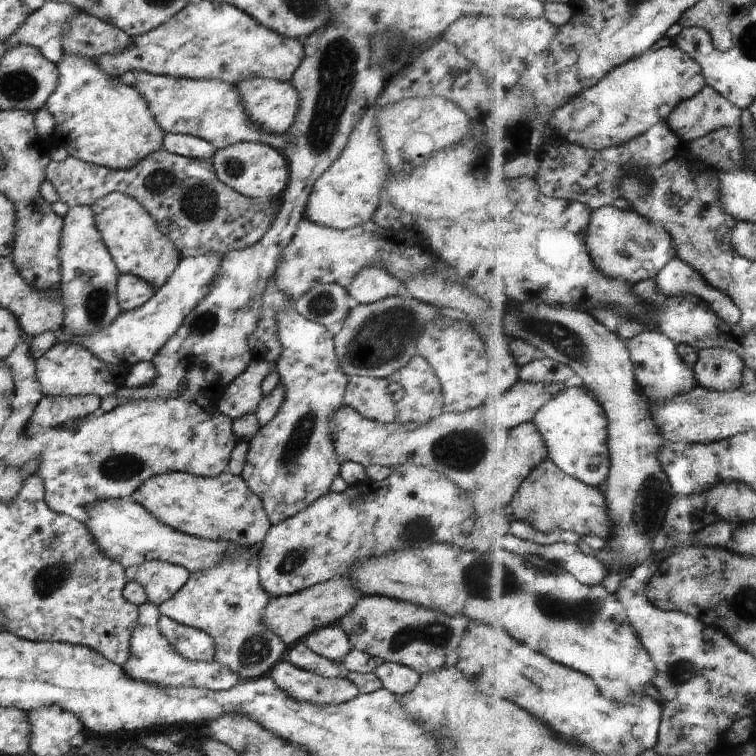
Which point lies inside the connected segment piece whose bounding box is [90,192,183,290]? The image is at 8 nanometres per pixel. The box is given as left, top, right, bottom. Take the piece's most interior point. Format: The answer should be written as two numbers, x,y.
137,246

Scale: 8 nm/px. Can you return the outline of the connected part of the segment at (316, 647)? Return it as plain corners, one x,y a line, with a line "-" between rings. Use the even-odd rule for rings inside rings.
337,623
315,630
312,634
305,636
302,641
316,654
337,663
342,662
342,658
346,658
346,654
354,649
350,644
350,638

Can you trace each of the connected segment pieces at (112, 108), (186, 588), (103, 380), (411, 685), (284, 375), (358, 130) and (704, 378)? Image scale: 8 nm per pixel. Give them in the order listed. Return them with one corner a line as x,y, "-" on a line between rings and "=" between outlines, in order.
63,53
55,65
59,76
56,90
44,108
56,120
54,138
70,157
123,171
162,150
165,132
136,88
102,72
92,57
=
253,548
227,554
218,566
191,572
188,582
158,607
162,616
210,635
215,646
214,661
237,674
241,681
268,676
289,649
262,622
262,611
271,596
260,586
258,559
=
74,342
56,343
35,360
35,371
37,381
42,386
42,392
51,397
71,397
71,396
98,396
106,398
114,395
116,390
125,386
128,366
114,366
106,364
96,358
90,350
86,350
80,344
=
383,662
373,673
380,678
384,689
398,696
412,692
420,682
420,674
416,670
394,662
=
288,300
286,306
276,314
276,322
282,354
274,364
280,376
280,384
286,388
286,394
274,418
267,422
266,426
261,426
250,439
244,470
240,474
246,486
262,500
266,516
272,525
284,522
321,496
331,493
330,485
340,474
341,464
334,450
330,418
338,408
345,406
343,394
350,380
350,376
340,370
333,338
335,330
329,330
317,322
304,318
294,310
293,301
=
378,105
363,114
362,120
354,127
354,132
350,135
342,154
314,182
304,206
306,220
318,226
346,230
360,226
372,218
372,213
378,208
378,202
382,198
382,186
390,170
376,128
=
722,348
702,349
695,366
699,384
707,389
744,389
746,364
739,354

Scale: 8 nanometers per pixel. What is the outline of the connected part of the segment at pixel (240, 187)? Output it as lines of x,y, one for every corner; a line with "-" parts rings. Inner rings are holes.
238,142
216,149
210,163
220,182
249,199
276,198
288,182
289,170
285,156
276,148
262,142

